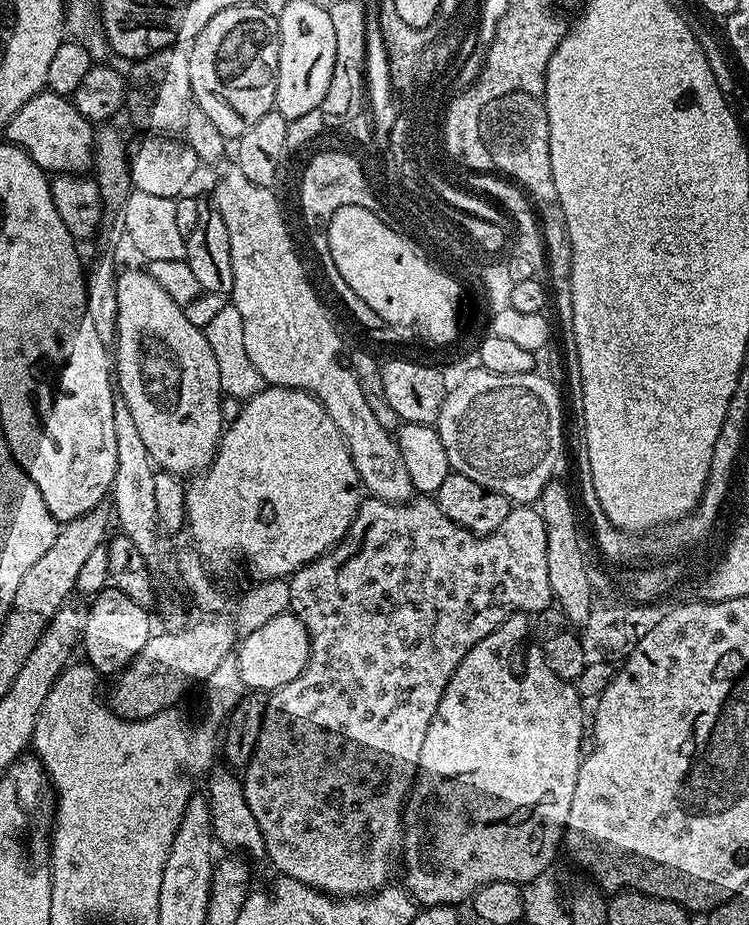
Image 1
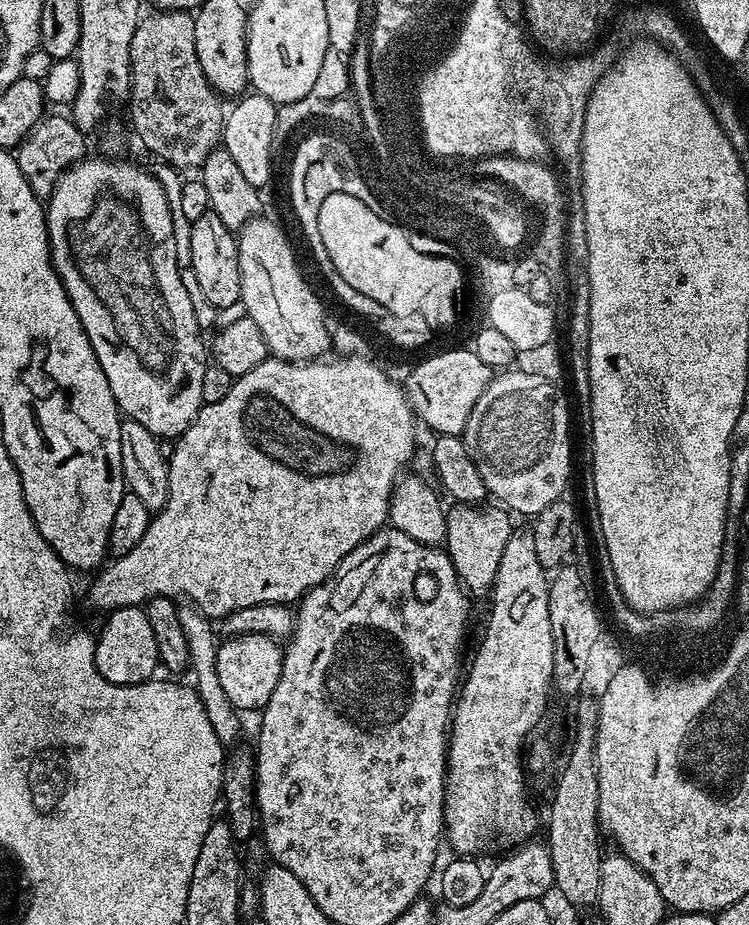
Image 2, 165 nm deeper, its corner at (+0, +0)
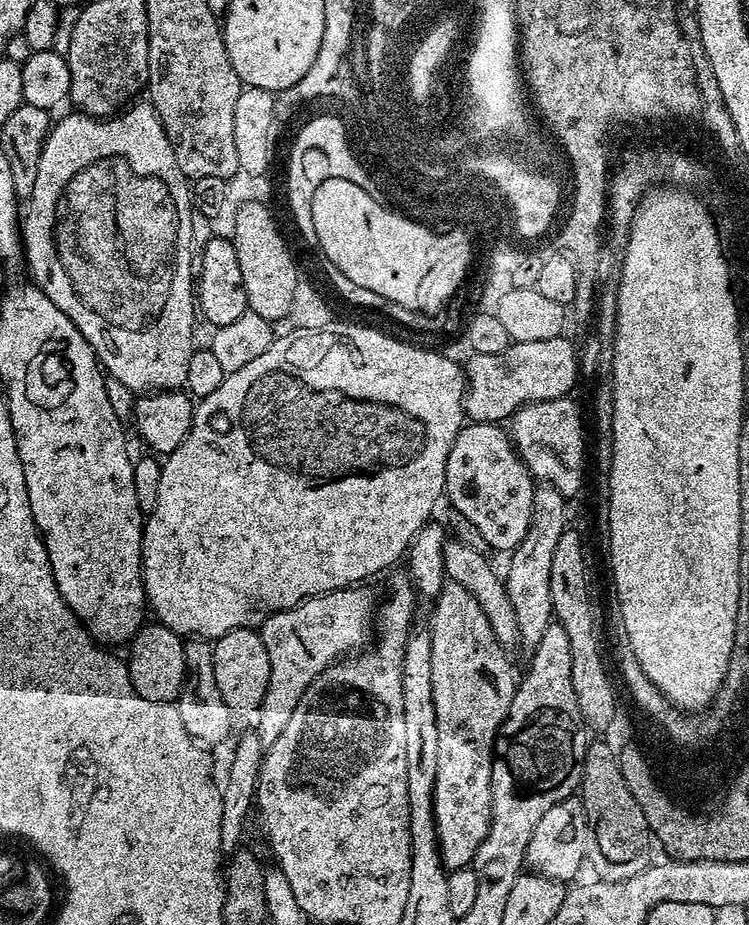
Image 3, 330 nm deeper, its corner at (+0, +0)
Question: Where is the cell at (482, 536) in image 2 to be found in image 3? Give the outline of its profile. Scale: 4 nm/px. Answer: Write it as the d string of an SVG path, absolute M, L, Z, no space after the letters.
M448 580L431 605L432 649L430 650L430 678L436 715L436 742L438 768L436 785L432 791L432 813L436 816L436 841L440 844L440 862L445 869L466 868L471 865L478 846L490 826L490 782L492 758L501 722L510 710L510 702L516 693L517 673L512 673L505 649L492 632L482 608L464 586Z

